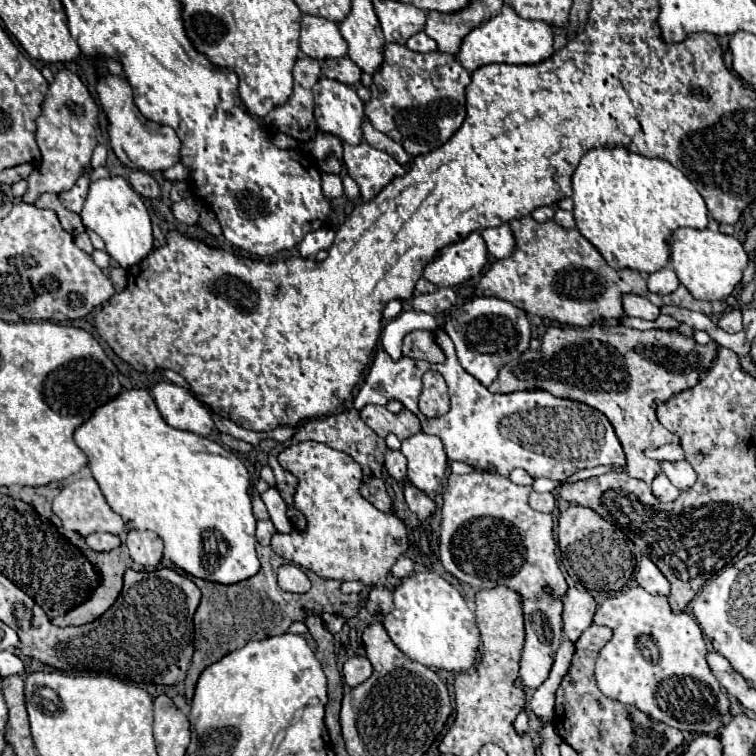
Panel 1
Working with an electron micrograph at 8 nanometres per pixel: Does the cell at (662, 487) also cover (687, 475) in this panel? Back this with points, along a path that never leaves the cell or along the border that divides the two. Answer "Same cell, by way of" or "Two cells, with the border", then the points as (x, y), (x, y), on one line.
Two cells, with the border (662, 472), (665, 473), (665, 475), (667, 475), (667, 477), (671, 480), (671, 483), (675, 485), (675, 487), (678, 487), (681, 490)

